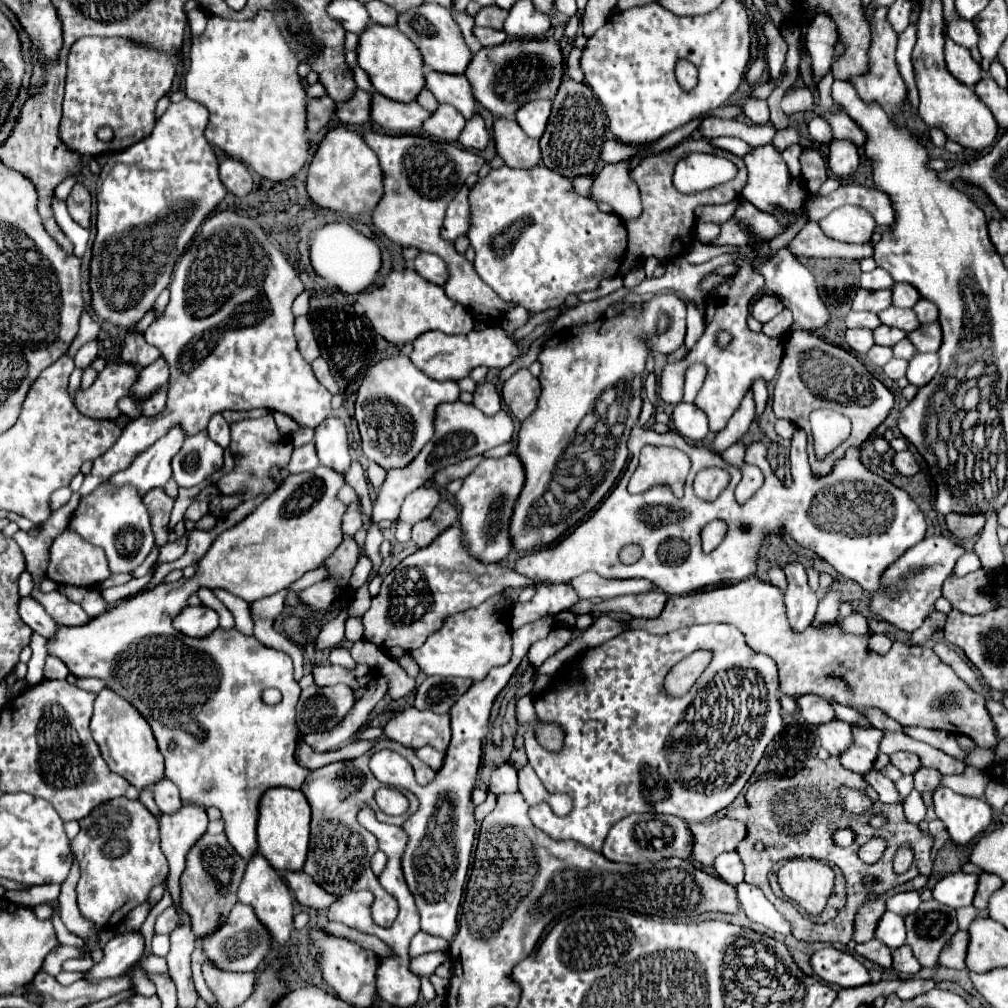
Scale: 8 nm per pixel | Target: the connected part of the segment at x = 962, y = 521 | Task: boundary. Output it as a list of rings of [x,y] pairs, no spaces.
[[[956,513],[946,515],[946,527],[958,539],[976,537],[982,531],[984,521],[986,521],[986,515],[974,515],[974,517],[962,517],[962,515],[956,515]]]

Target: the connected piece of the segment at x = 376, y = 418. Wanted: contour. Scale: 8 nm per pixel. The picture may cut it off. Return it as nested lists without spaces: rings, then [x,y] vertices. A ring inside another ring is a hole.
[[[406,355],[388,357],[374,363],[358,387],[354,413],[362,435],[364,455],[384,469],[408,465],[434,433],[432,419],[436,405],[456,401],[458,395],[460,389],[456,381],[436,381],[428,377]],[[402,407],[406,407],[412,417],[402,417]]]

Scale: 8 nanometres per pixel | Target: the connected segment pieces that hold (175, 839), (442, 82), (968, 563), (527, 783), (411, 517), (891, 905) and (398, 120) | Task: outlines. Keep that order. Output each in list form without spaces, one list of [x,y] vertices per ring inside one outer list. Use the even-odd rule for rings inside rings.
[[[184,803],[178,809],[178,813],[160,815],[162,849],[170,863],[168,887],[170,887],[170,893],[174,897],[174,905],[178,907],[178,911],[180,911],[178,879],[184,869],[184,857],[186,857],[190,845],[194,845],[194,841],[198,841],[198,837],[202,837],[202,833],[206,833],[206,825],[208,825],[208,817],[206,817],[204,807],[200,807],[200,805]]]
[[[426,71],[426,89],[436,97],[438,103],[448,103],[456,107],[466,119],[470,119],[474,111],[474,97],[470,83],[464,75],[450,75],[438,71]]]
[[[975,552],[965,553],[956,562],[952,575],[961,577],[981,567],[981,562]]]
[[[526,765],[518,771],[518,791],[524,795],[528,805],[542,803],[550,797],[550,793],[544,789],[544,785],[540,783],[538,775],[534,773],[534,769],[530,765]]]
[[[424,485],[420,489],[416,489],[414,493],[410,493],[400,509],[398,515],[398,523],[418,523],[422,519],[426,519],[430,515],[430,511],[434,509],[434,505],[438,505],[440,501],[440,493],[436,491],[434,485]]]
[[[908,891],[908,893],[898,893],[894,897],[890,897],[886,901],[886,909],[900,915],[900,917],[906,917],[910,913],[914,913],[914,909],[918,909],[920,905],[920,895],[918,891]]]
[[[372,93],[370,119],[392,133],[402,135],[402,133],[420,129],[422,121],[426,121],[426,117],[430,117],[430,113],[424,111],[416,101],[402,103],[402,101],[388,99],[380,93]]]

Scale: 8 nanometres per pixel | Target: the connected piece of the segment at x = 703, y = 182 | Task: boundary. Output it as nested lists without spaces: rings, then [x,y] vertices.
[[[692,153],[678,161],[674,173],[674,187],[680,193],[688,195],[700,193],[734,179],[736,173],[736,165],[724,157]]]

